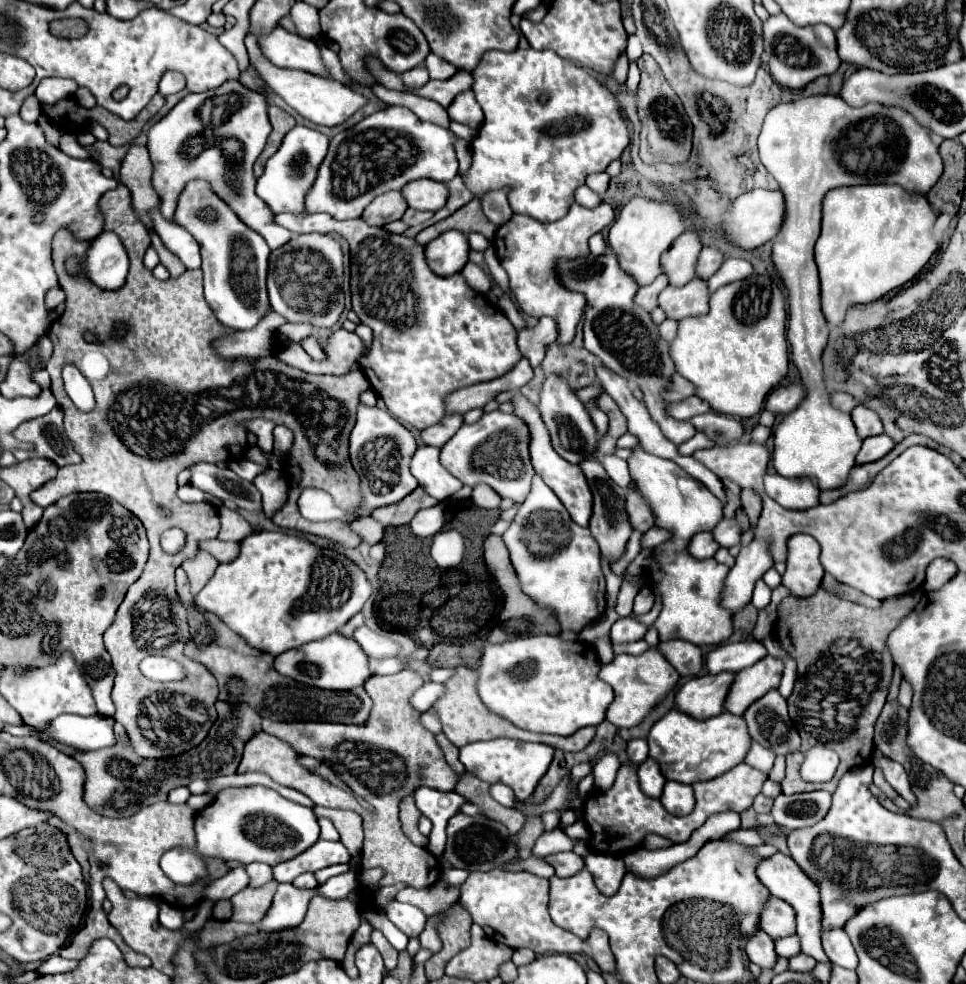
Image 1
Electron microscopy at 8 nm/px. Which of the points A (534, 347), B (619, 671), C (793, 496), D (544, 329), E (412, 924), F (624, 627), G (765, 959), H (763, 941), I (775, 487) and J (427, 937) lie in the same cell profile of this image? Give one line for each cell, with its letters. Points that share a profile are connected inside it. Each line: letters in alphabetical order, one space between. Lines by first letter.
A D
B
C I
E
F
G H
J

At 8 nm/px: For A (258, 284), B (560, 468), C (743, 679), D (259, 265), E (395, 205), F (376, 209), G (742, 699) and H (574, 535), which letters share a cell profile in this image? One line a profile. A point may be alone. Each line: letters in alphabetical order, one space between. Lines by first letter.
A D
B
C G
E F
H

